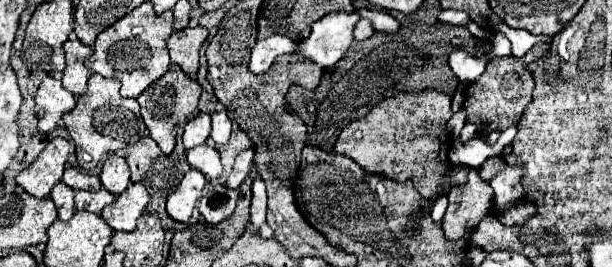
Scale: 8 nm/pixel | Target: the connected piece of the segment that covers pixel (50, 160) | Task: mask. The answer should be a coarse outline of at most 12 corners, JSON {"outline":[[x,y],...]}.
{"outline":[[51,139],[17,175],[39,199],[61,181],[69,143]]}

